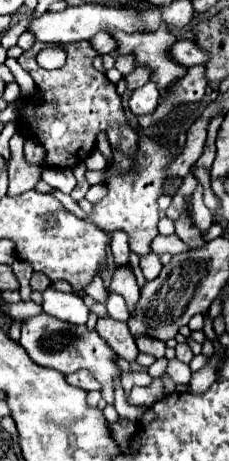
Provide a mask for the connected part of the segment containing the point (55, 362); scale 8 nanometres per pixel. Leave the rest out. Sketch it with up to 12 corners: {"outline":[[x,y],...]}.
{"outline":[[42,312],[18,344],[38,366],[88,370],[114,404],[116,354],[86,326]]}

